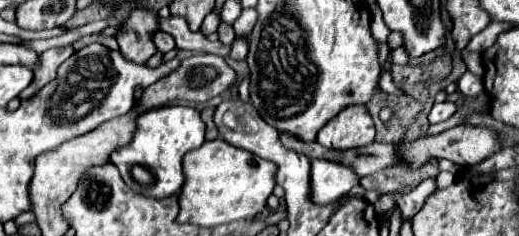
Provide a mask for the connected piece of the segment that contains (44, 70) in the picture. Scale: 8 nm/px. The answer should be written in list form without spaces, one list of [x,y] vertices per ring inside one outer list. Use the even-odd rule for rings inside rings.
[[[73,45],[55,47],[55,49],[49,49],[49,51],[45,51],[45,53],[41,53],[41,55],[39,55],[39,65],[37,65],[35,71],[33,71],[35,77],[33,77],[31,85],[19,95],[19,99],[21,99],[21,101],[23,101],[23,99],[29,99],[29,97],[35,95],[43,85],[47,85],[51,79],[55,79],[57,67],[59,67],[65,59],[69,59],[73,53],[75,53]]]

